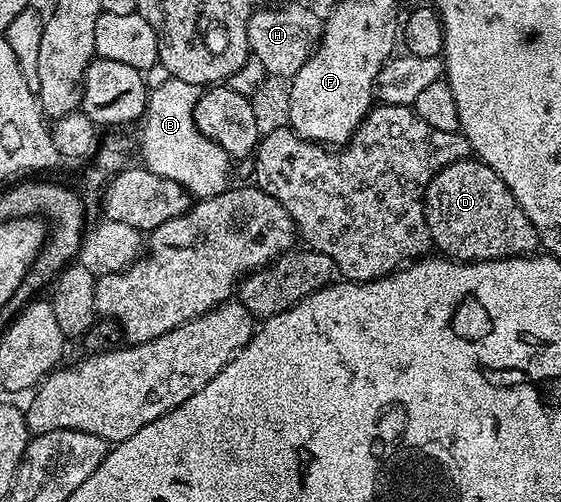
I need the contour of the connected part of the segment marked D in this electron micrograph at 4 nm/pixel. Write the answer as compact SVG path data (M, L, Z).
M476 158L451 162L431 178L425 191L425 228L432 247L458 262L532 256L539 248L535 226L515 202L515 194L491 166Z

